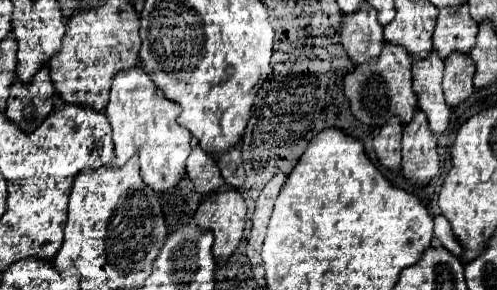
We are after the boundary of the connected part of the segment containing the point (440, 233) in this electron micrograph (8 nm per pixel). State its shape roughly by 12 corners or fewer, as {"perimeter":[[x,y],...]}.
{"perimeter":[[444,215],[434,219],[436,237],[452,255],[462,255]]}

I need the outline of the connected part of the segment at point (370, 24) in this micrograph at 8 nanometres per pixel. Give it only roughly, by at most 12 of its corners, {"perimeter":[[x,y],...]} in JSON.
{"perimeter":[[366,1],[342,17],[342,45],[354,65],[378,59],[382,25]]}

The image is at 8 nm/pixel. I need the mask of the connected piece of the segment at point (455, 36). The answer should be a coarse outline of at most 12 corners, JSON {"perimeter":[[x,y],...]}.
{"perimeter":[[466,5],[440,11],[432,35],[442,61],[470,55],[478,25]]}

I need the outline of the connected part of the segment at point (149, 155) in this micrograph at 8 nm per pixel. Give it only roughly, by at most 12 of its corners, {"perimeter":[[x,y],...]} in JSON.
{"perimeter":[[140,65],[112,79],[112,165],[150,189],[186,175],[192,135]]}

